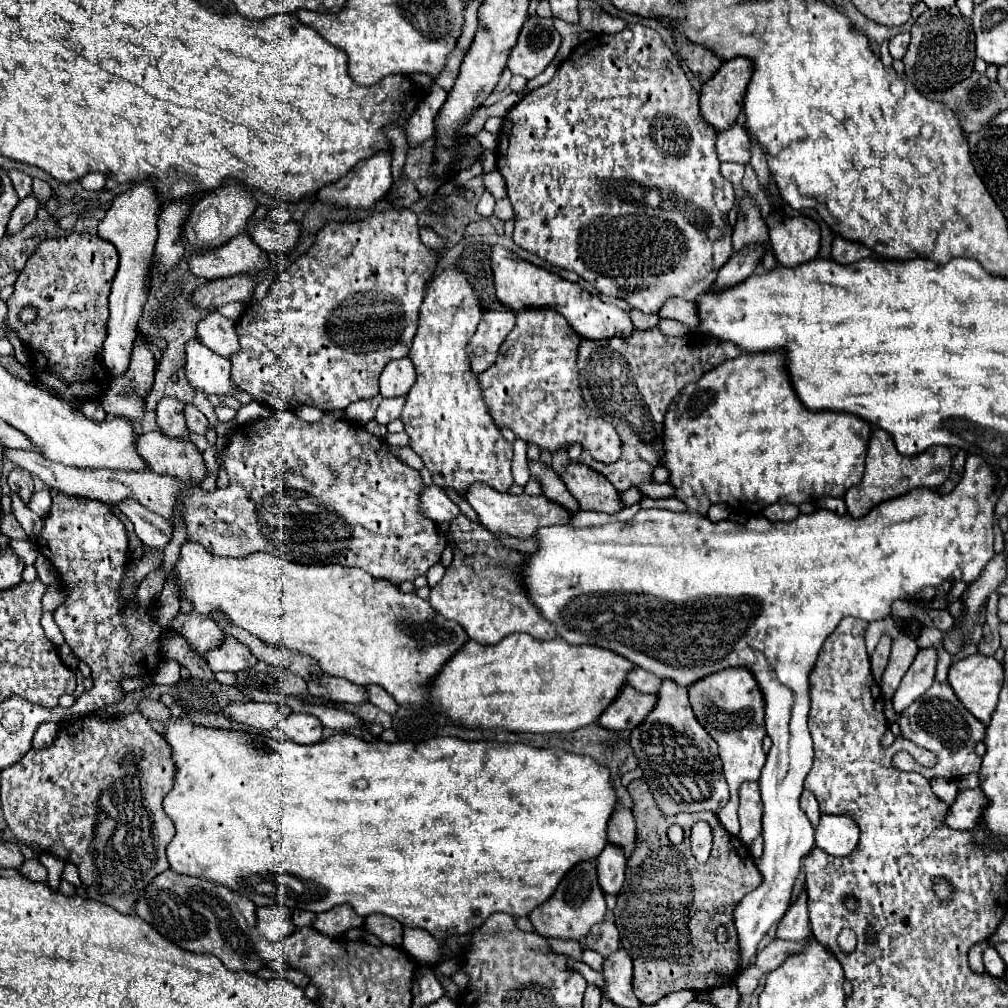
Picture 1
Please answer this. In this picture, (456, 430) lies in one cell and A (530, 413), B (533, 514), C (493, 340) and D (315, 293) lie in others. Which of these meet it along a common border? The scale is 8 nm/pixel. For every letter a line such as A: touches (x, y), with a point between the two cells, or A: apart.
A: touches (487, 406)
B: touches (486, 485)
C: touches (467, 347)
D: touches (417, 316)

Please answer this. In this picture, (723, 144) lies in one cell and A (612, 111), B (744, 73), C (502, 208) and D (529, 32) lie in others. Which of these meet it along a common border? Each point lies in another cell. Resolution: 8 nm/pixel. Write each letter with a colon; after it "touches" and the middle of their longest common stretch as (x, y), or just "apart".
A: touches (715, 148)
B: touches (727, 127)
C: apart
D: apart

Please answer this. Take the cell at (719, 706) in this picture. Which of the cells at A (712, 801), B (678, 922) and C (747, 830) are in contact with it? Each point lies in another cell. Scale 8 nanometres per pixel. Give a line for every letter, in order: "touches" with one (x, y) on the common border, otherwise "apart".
A: touches (702, 726)
B: touches (725, 827)
C: touches (737, 803)

